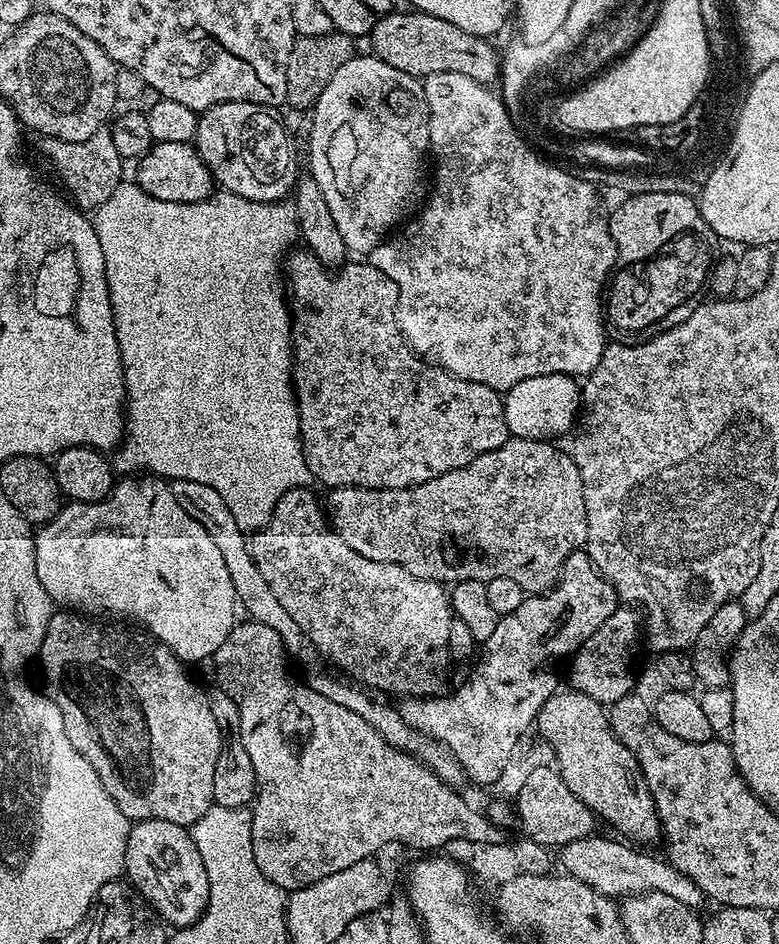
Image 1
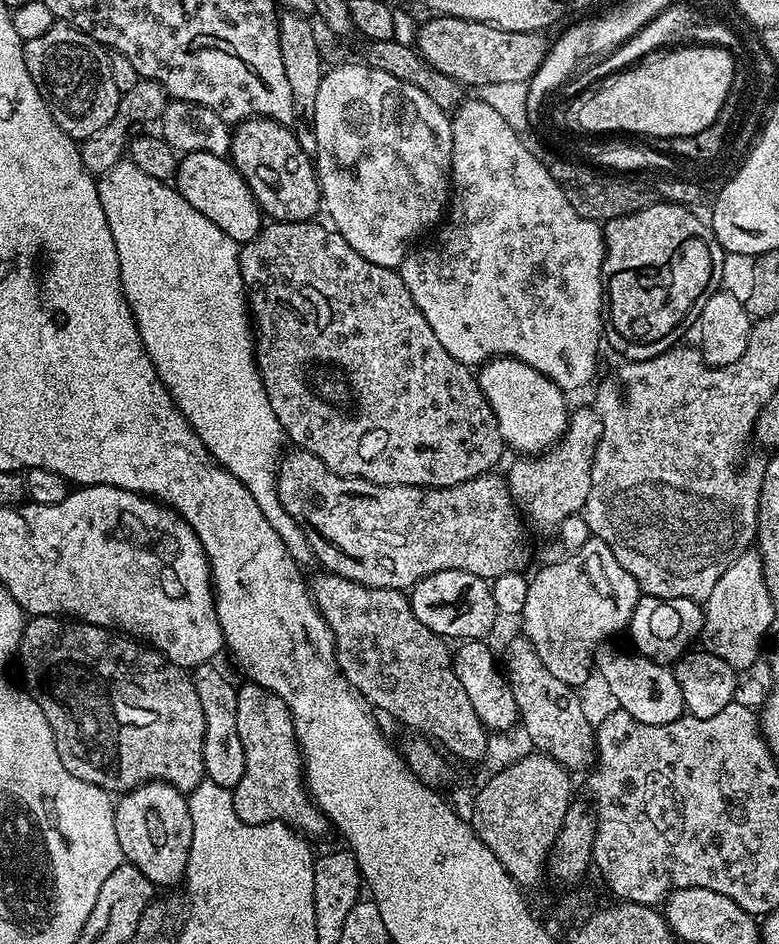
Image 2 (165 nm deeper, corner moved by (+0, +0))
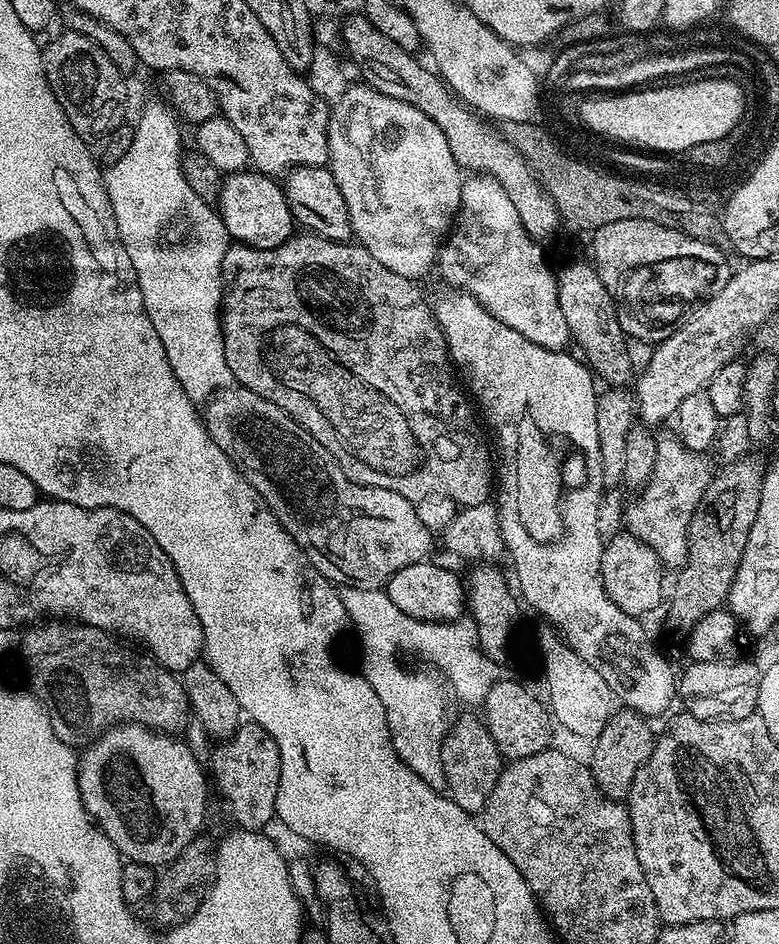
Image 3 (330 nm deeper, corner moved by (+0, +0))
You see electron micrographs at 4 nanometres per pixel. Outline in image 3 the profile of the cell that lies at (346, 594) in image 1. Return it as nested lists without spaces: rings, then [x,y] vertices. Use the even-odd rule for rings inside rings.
[[[479,715],[464,716],[449,727],[447,736],[441,742],[440,759],[445,770],[447,795],[462,806],[462,810],[473,814],[483,813],[486,798],[500,777],[502,757],[494,738],[488,733],[488,725],[482,722]]]

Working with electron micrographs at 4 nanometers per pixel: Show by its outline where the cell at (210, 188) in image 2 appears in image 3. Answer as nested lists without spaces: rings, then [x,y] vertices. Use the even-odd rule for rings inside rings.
[[[245,170],[225,175],[220,182],[218,211],[229,237],[237,244],[249,244],[251,248],[273,248],[282,246],[282,242],[286,242],[294,235],[292,211],[283,187],[273,177],[266,176],[263,172]]]

